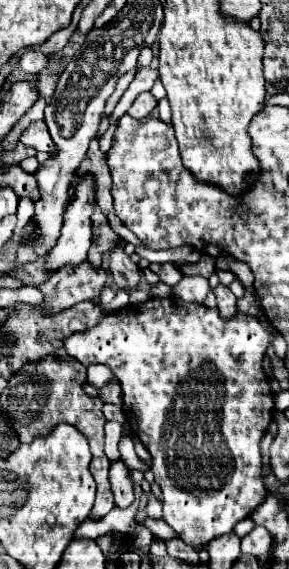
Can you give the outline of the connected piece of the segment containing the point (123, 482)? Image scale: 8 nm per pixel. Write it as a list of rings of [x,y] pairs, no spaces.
[[[121,459],[111,463],[109,481],[111,481],[113,495],[115,495],[115,505],[117,507],[131,505],[133,503],[133,483],[129,479],[129,467]]]

